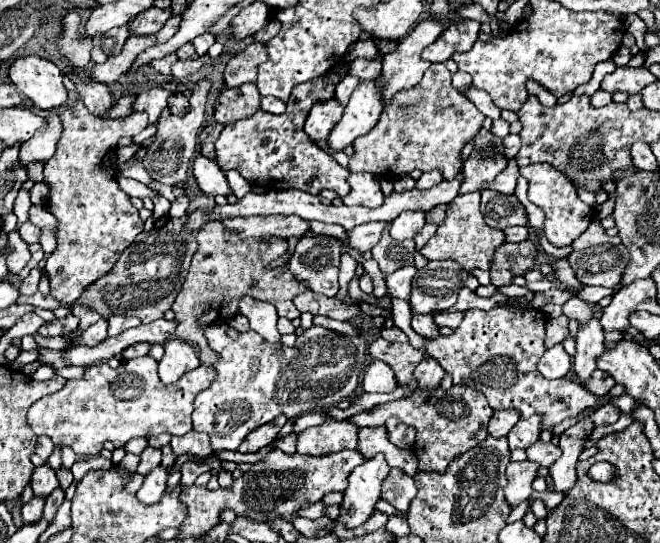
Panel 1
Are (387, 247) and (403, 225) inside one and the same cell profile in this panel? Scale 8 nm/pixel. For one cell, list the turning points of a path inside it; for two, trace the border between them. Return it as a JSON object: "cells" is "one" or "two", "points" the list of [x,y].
{"cells":"two","points":[[391,222],[390,234],[391,237],[393,237],[393,239],[396,239],[397,241],[404,241],[405,239],[414,239]]}

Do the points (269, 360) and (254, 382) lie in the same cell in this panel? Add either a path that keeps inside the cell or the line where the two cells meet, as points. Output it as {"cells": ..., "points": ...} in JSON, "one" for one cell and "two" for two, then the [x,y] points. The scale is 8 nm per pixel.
{"cells":"one","points":[[264,372]]}

